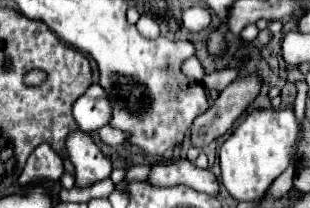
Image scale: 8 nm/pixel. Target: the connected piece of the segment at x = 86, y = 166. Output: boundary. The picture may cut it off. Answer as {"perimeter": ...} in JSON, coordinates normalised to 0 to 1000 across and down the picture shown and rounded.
{"perimeter":[[[258,625],[232,635],[213,673],[226,779],[245,808],[245,894],[284,904],[316,865],[335,865],[361,827],[361,779],[342,760],[323,712],[297,683],[284,644],[258,644]]]}

